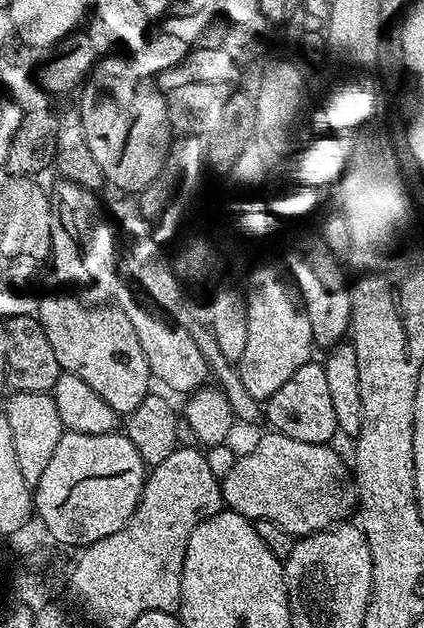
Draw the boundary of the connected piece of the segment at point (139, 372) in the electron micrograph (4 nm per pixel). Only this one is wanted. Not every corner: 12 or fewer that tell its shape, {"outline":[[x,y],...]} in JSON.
{"outline":[[68,294],[35,313],[61,371],[117,416],[150,393],[119,305]]}

